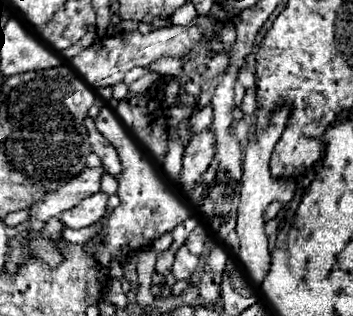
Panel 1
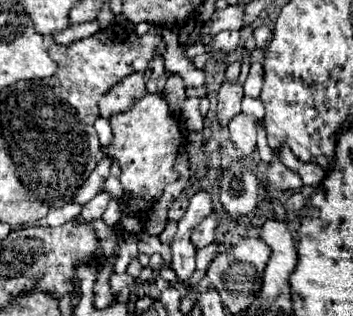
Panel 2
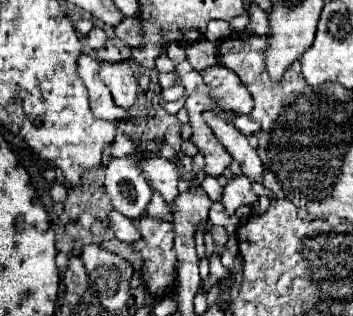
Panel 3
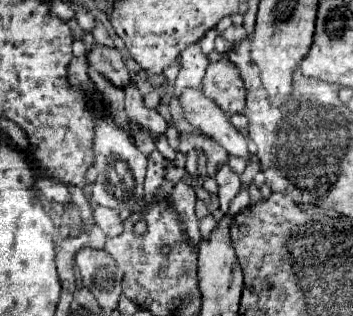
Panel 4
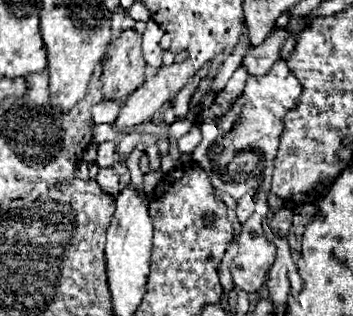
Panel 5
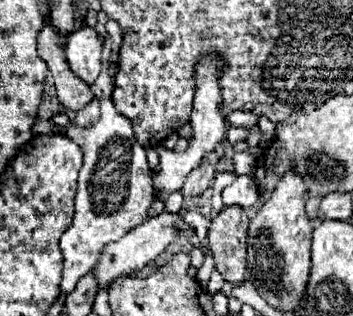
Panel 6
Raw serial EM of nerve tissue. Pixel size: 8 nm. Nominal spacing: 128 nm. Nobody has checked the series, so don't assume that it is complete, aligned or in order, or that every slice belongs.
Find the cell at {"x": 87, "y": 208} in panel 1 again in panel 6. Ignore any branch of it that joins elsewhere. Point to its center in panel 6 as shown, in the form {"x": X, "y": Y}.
{"x": 201, "y": 178}

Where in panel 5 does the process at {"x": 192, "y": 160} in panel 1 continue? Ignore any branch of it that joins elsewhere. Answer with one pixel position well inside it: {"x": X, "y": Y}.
{"x": 258, "y": 62}

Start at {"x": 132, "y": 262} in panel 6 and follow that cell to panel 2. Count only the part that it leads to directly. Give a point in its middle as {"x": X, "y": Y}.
{"x": 93, "y": 184}

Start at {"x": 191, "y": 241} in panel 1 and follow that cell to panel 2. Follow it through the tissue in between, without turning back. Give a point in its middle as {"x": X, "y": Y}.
{"x": 202, "y": 235}

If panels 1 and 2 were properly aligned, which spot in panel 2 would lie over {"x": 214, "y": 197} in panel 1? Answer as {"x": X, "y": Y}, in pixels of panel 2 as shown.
{"x": 233, "y": 172}

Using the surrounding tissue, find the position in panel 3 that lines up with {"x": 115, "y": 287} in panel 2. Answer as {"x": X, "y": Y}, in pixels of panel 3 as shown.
{"x": 240, "y": 290}

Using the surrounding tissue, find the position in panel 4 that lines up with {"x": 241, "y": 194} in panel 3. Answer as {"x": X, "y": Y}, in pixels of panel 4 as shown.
{"x": 241, "y": 194}

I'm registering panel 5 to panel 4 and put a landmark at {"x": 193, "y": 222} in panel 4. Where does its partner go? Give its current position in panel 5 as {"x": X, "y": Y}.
{"x": 151, "y": 208}

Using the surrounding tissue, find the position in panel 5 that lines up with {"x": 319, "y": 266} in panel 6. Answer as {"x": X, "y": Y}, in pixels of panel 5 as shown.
{"x": 36, "y": 29}

